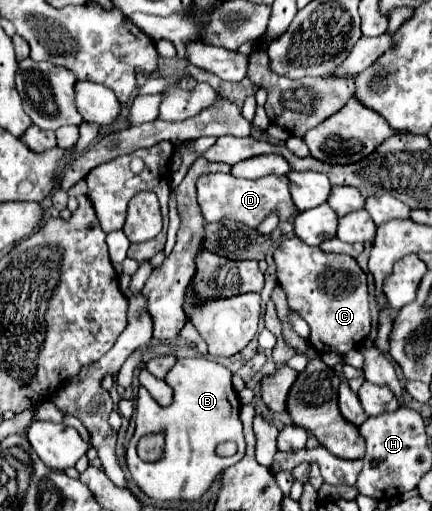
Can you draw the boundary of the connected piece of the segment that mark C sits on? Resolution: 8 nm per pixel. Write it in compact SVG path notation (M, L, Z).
M300 237L284 239L274 253L278 283L282 285L290 309L298 311L310 327L310 345L320 355L336 351L346 355L360 347L370 333L370 295L366 275L350 255L324 253L320 247L306 245Z

